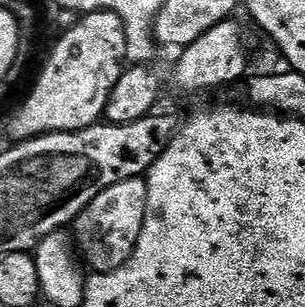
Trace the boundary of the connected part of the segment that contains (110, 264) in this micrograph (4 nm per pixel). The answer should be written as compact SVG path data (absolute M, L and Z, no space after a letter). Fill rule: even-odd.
M143 178L124 179L124 183L112 183L112 187L100 191L72 222L72 236L81 260L89 268L91 265L94 273L111 273L124 267L132 251L136 251L147 207L148 187Z

